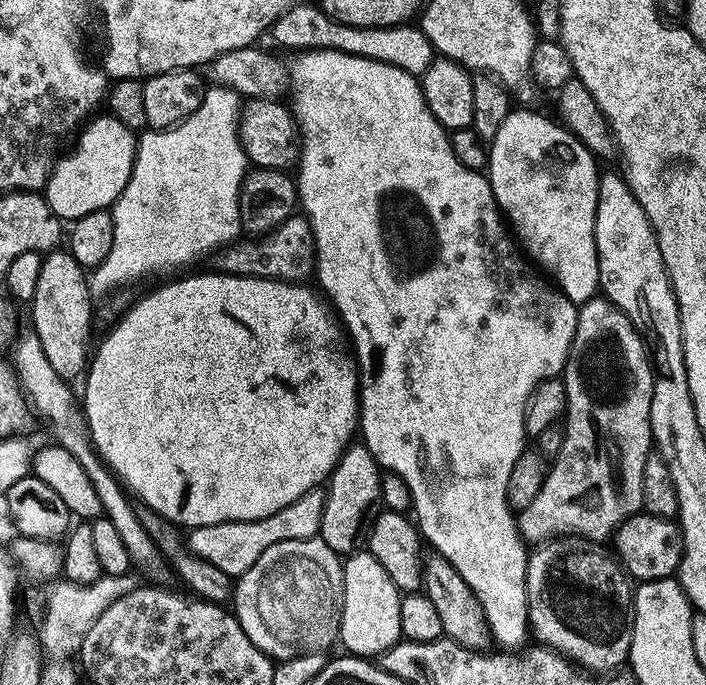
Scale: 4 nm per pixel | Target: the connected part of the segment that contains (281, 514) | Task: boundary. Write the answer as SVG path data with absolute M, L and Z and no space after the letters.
M313 490L290 502L290 506L261 520L231 520L225 524L197 528L194 532L197 540L195 555L210 562L210 566L218 566L218 570L222 570L225 577L239 578L246 570L250 570L250 566L254 566L254 562L258 562L258 558L270 546L317 535L320 531L324 497L323 491Z

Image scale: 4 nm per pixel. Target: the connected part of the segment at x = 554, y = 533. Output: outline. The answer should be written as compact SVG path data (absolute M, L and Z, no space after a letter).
M593 298L579 305L574 338L562 373L568 420L568 424L563 425L562 448L551 461L549 468L552 469L544 485L537 490L536 497L533 500L531 497L515 517L516 529L529 545L536 546L561 535L579 535L603 543L625 520L641 513L644 507L644 466L654 448L650 426L654 375L648 365L644 340L636 332L639 331L632 319L608 300Z

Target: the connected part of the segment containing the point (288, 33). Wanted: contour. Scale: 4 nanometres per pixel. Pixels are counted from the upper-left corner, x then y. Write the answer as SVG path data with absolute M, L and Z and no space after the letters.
M305 2L302 6L294 6L282 18L278 18L270 29L278 43L291 50L307 50L309 48L334 48L348 54L370 58L378 62L386 62L390 66L398 66L410 75L420 78L434 59L434 49L430 38L415 23L399 24L389 28L363 28L340 22L323 7Z

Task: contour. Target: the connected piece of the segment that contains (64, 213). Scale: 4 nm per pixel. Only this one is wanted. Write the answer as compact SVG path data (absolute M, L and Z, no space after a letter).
M115 115L99 116L89 119L83 125L84 133L81 134L76 149L66 153L65 156L63 153L55 161L52 174L48 178L46 185L48 208L52 211L53 217L59 218L61 221L71 222L91 212L103 212L111 209L116 199L122 194L132 173L132 164L136 161L137 137L135 135L132 137L132 132L128 129L131 127L125 121L117 119Z

